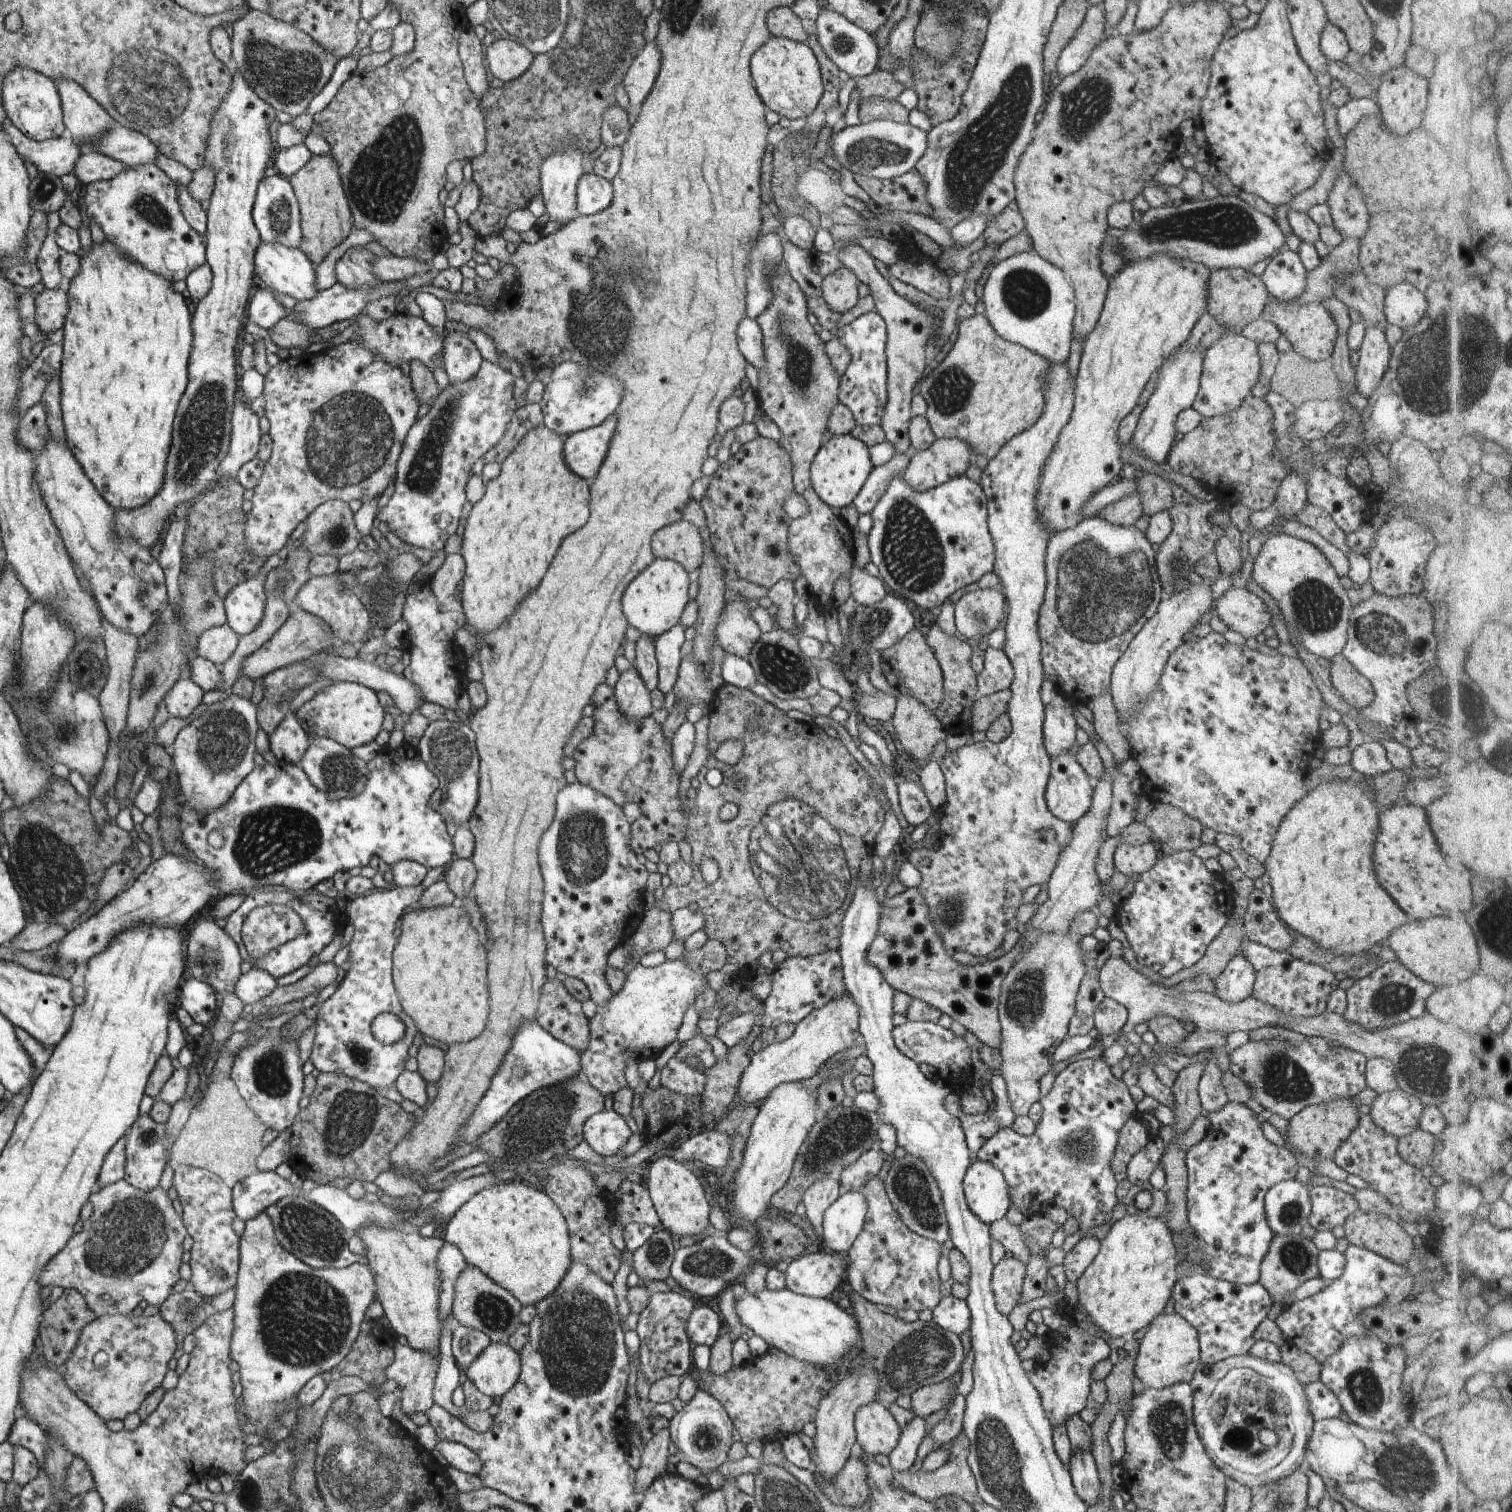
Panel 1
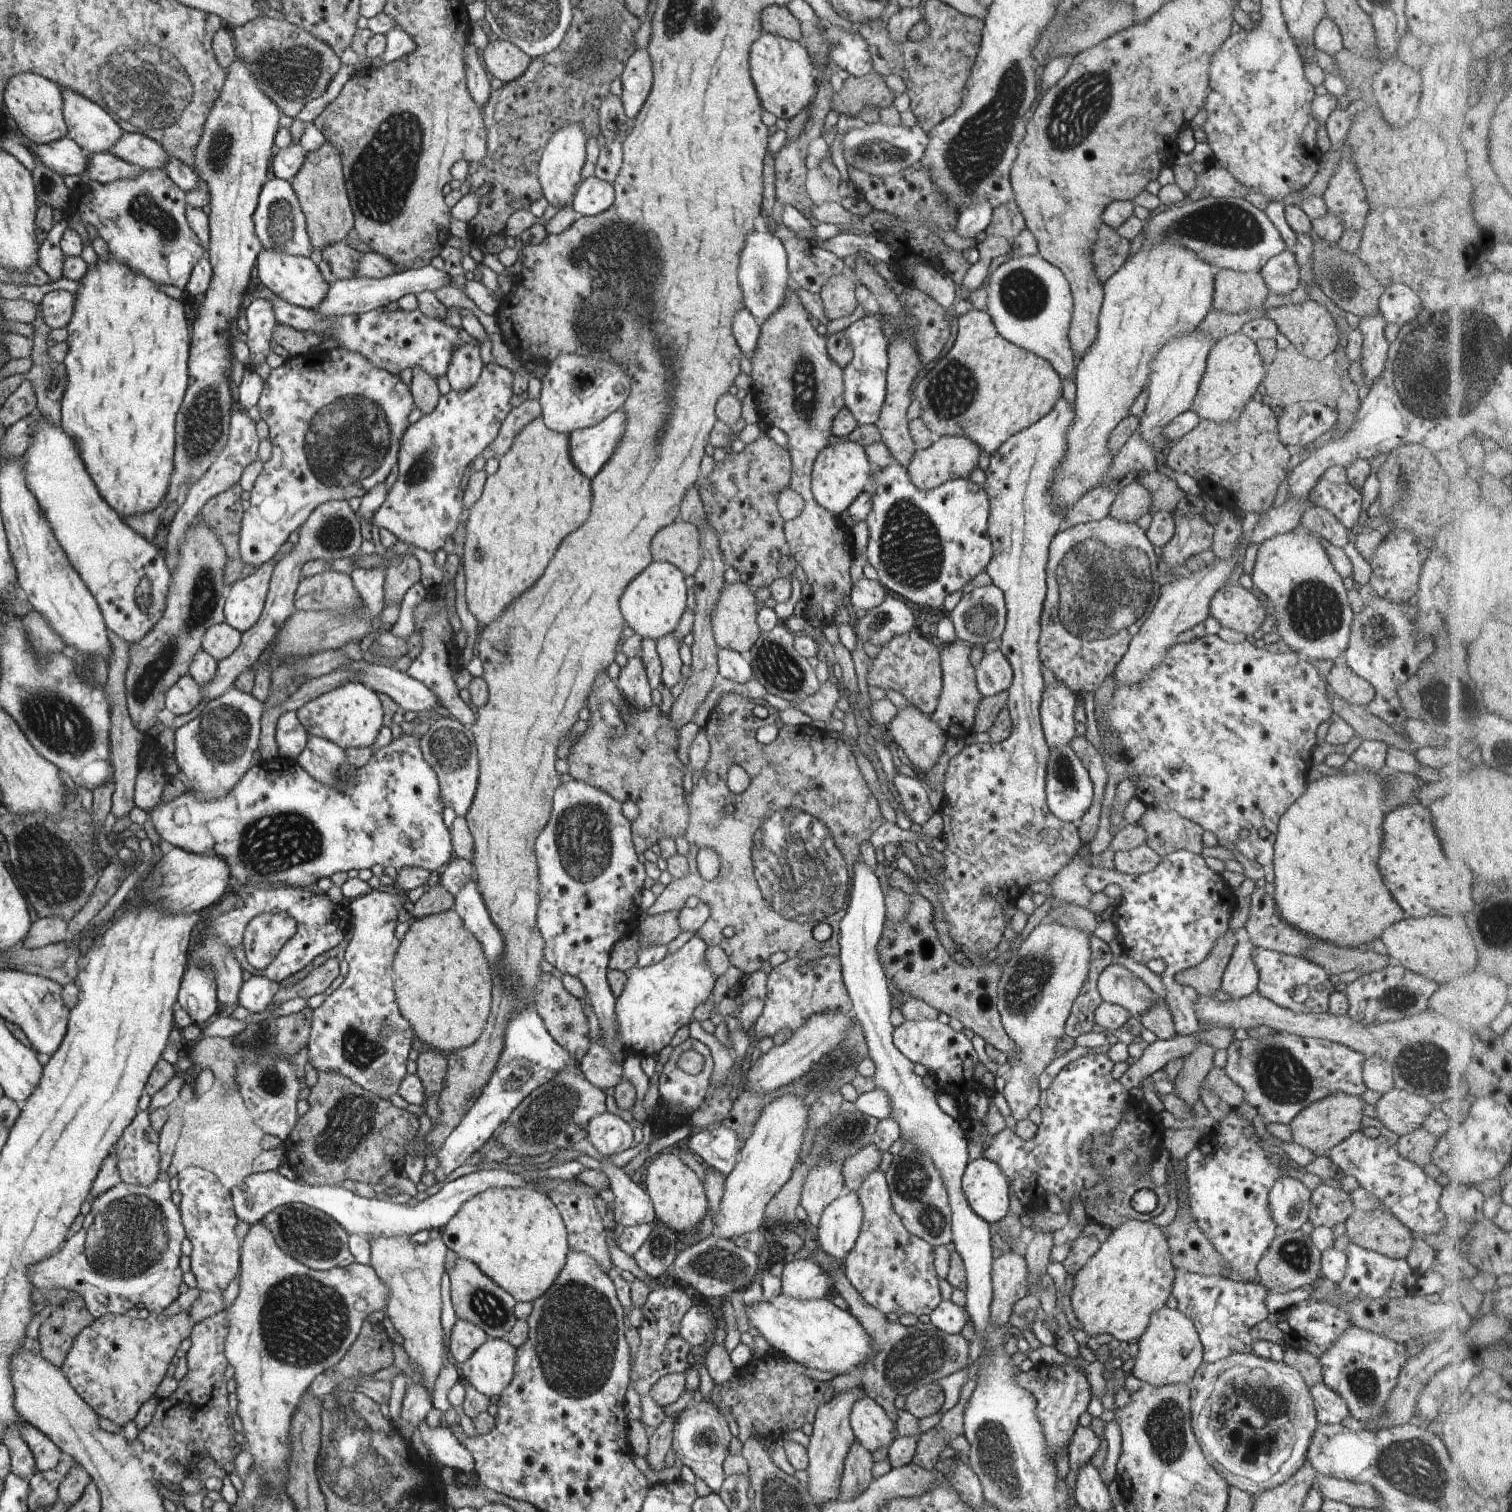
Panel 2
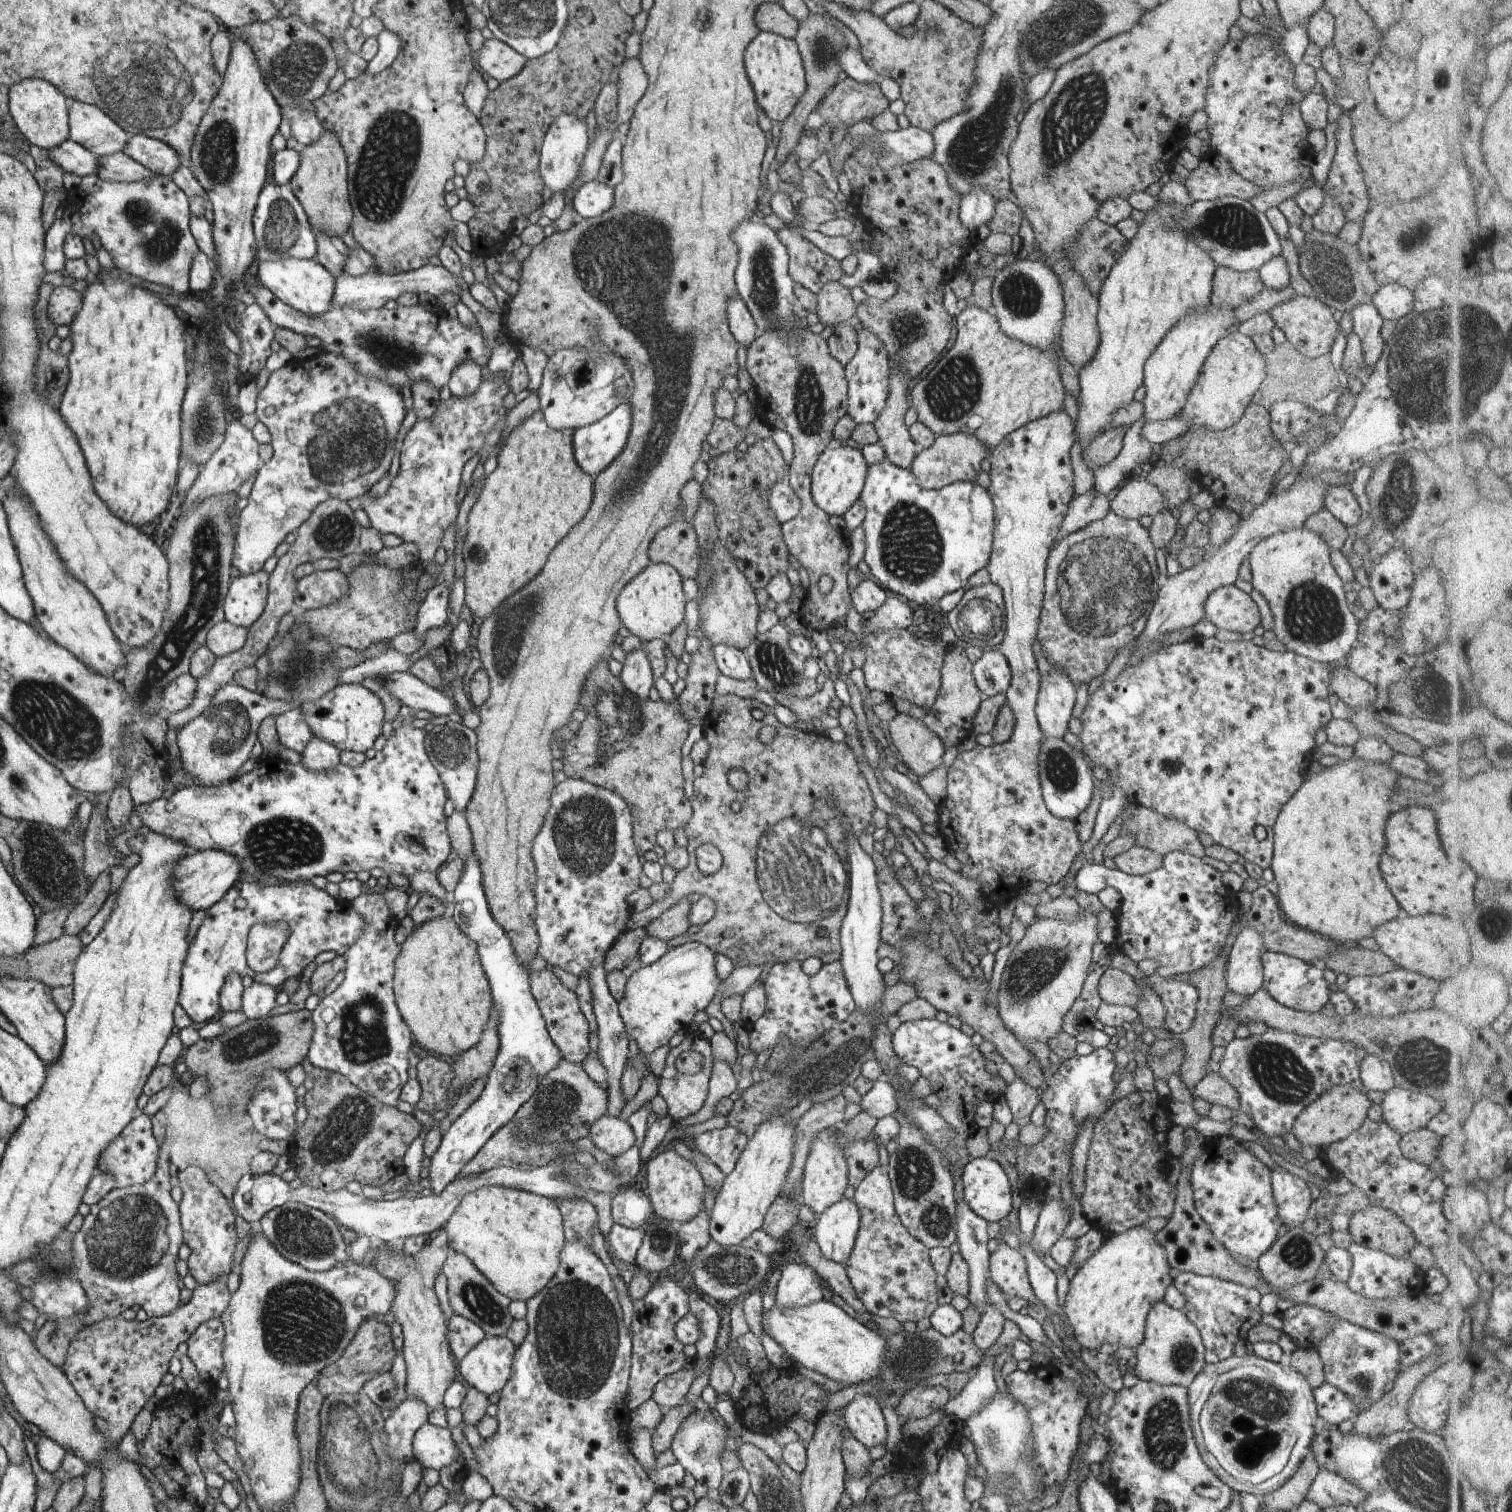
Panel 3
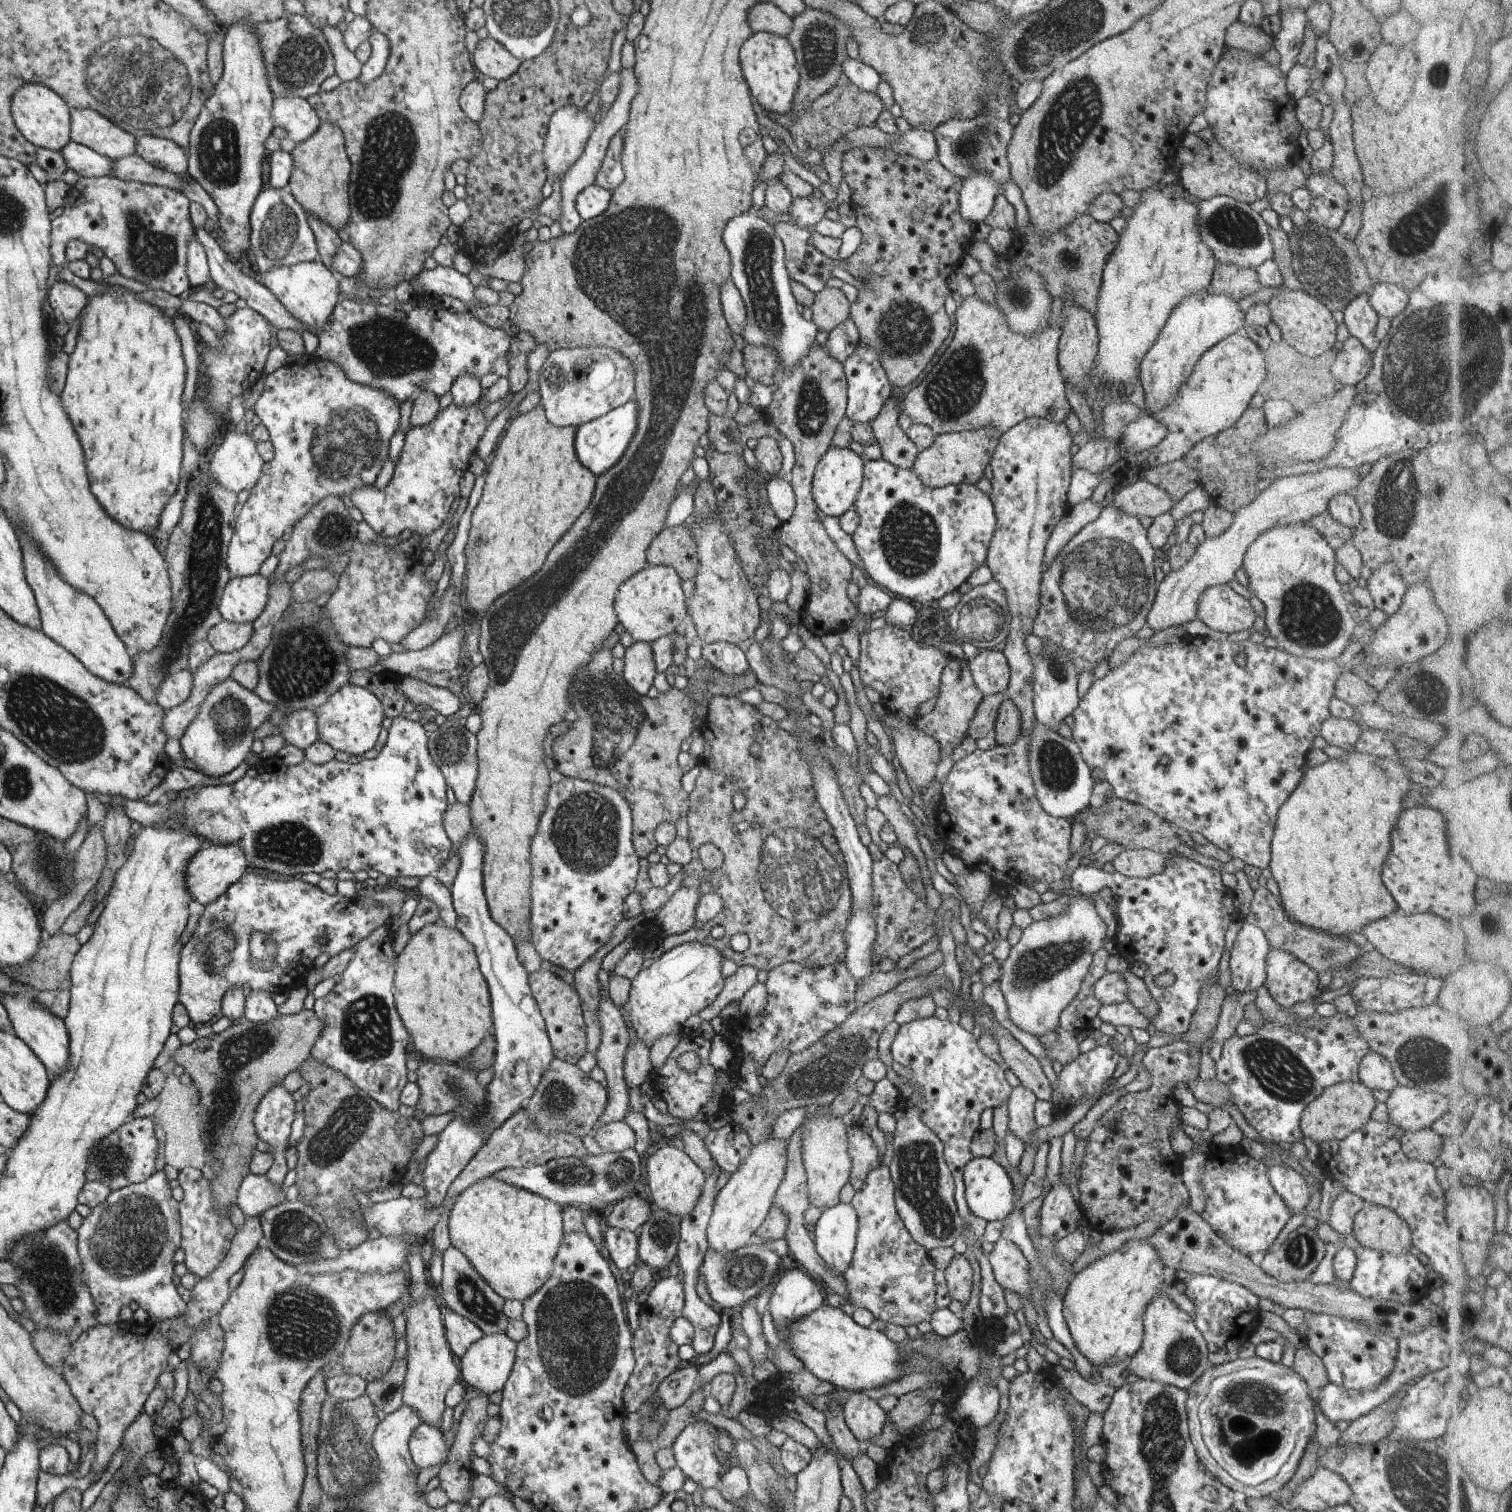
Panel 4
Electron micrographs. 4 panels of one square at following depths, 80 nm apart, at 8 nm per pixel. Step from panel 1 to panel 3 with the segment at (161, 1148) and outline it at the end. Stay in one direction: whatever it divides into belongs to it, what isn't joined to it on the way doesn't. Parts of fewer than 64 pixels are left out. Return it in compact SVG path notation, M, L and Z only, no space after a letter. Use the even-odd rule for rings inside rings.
M139 1112L134 1121L120 1133L118 1138L111 1142L103 1152L103 1161L99 1162L100 1173L110 1173L119 1187L128 1185L144 1184L155 1176L156 1158L158 1158L158 1142L152 1136L150 1116Z

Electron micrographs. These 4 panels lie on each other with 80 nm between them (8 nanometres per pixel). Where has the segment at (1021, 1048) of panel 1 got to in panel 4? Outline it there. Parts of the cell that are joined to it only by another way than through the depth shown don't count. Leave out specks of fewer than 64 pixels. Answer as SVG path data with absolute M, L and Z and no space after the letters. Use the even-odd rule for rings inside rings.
M1071 897L1064 913L1058 916L1033 921L1021 934L1020 940L1012 945L1000 971L1000 988L1004 995L1011 1022L1020 1030L1041 1038L1060 1026L1059 1016L1080 992L1082 981L1088 972L1094 953L1109 945L1106 942L1106 924L1098 915L1094 901L1088 898ZM1022 1085L1014 1087L1007 1100L1009 1114L1009 1129L1014 1132L1024 1144L1031 1140L1031 1132L1038 1126L1034 1121L1034 1104L1037 1096Z

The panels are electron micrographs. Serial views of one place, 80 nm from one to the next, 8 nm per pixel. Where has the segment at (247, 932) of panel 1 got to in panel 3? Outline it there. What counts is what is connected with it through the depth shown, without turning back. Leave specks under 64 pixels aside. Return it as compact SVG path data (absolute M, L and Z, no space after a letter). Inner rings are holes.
M284 921L262 922L252 926L247 941L247 963L255 973L267 973L277 960L291 928Z

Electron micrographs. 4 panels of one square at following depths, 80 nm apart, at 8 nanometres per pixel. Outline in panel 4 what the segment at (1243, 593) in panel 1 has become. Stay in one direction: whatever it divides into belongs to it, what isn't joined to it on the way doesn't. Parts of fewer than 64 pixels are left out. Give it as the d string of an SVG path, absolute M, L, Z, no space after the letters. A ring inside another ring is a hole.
M1229 585L1206 589L1197 602L1198 618L1220 632L1251 629L1256 620L1252 603Z

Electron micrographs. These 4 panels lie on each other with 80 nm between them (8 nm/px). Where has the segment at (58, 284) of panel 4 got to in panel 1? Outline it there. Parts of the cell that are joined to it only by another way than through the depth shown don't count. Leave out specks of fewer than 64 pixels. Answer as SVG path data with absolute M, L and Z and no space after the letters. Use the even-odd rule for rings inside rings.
M44 289L35 297L35 324L47 334L63 328L70 309L70 300L62 289Z

